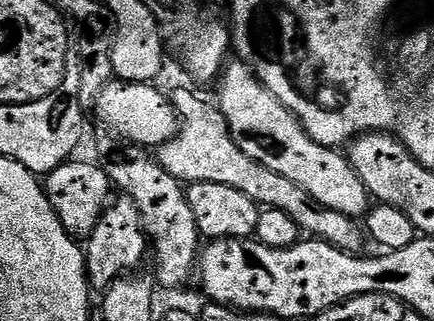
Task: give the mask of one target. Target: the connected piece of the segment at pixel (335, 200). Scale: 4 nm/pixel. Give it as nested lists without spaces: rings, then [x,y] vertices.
[[[239,59],[233,60],[225,68],[219,85],[218,108],[228,121],[234,143],[238,143],[250,159],[270,167],[270,171],[278,171],[278,175],[286,175],[290,183],[298,183],[302,191],[322,203],[322,207],[330,207],[330,211],[338,211],[353,219],[363,218],[367,214],[370,208],[369,191],[347,156],[314,143],[300,120],[254,75],[251,65]]]

